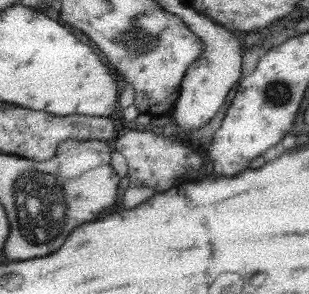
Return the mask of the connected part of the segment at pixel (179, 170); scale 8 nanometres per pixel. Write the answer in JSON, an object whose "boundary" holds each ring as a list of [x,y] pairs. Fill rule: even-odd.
{"boundary":[[[126,130],[126,134],[116,139],[115,149],[127,163],[129,184],[128,189],[122,194],[124,209],[134,209],[136,205],[144,203],[148,197],[186,181],[187,172],[202,167],[202,161],[196,153],[188,151],[186,147],[178,145],[168,137],[156,135],[154,131]]]}

